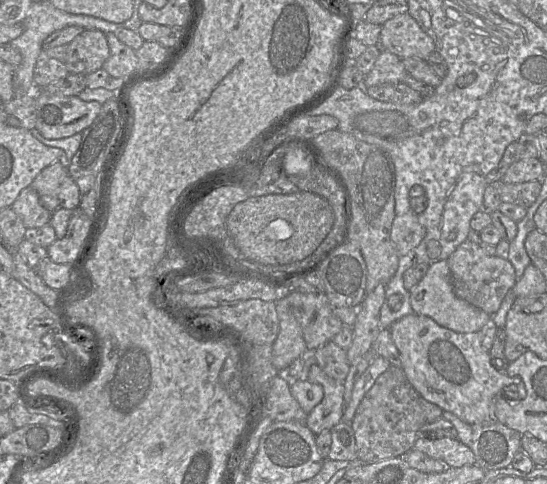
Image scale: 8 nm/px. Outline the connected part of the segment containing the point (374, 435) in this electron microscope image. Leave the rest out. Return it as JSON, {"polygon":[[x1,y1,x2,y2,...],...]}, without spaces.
{"polygon":[[390,366,364,395,350,422,357,459,365,464,403,457,413,449,419,429,441,418,443,410,425,400,409,383,402,368]]}

